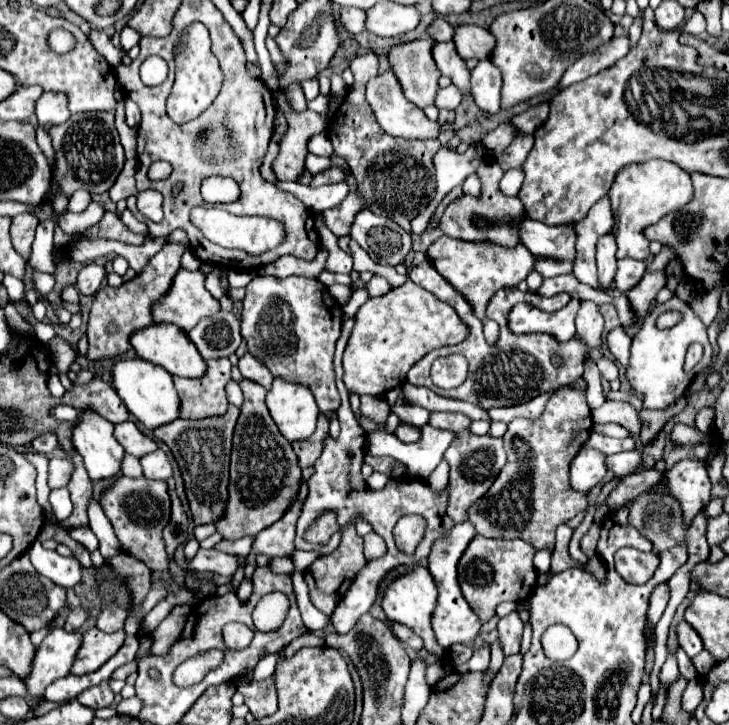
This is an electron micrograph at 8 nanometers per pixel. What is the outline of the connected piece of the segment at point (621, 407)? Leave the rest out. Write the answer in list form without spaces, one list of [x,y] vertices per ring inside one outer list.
[[[607,400],[597,410],[593,410],[593,422],[595,424],[615,422],[615,424],[621,424],[623,428],[627,428],[631,434],[641,432],[639,412],[627,402]]]

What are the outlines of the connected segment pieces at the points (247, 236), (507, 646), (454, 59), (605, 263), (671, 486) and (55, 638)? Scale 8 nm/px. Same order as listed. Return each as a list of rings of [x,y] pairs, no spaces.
[[[193,208],[191,222],[203,232],[203,236],[223,248],[239,248],[251,256],[259,256],[271,248],[277,248],[283,242],[283,224],[265,216],[235,216],[223,208]]]
[[[511,612],[503,616],[497,624],[497,630],[499,630],[499,640],[505,656],[517,654],[521,646],[521,634],[523,634],[523,620],[519,618],[519,614]]]
[[[437,42],[431,54],[439,72],[443,76],[449,76],[463,95],[471,94],[470,70],[465,68],[465,60],[461,60],[459,54],[455,52],[453,42]]]
[[[605,234],[597,242],[597,280],[599,280],[599,290],[607,292],[613,278],[615,278],[615,268],[617,268],[617,258],[615,258],[615,238],[611,234]]]
[[[681,460],[665,472],[665,478],[649,488],[649,492],[673,496],[683,514],[683,526],[689,526],[697,512],[711,500],[711,480],[705,464],[699,460]]]
[[[55,628],[45,636],[41,646],[35,652],[35,660],[31,664],[31,672],[23,678],[29,696],[41,700],[45,688],[69,674],[69,668],[75,660],[77,648],[81,644],[81,634],[65,632],[63,628]]]

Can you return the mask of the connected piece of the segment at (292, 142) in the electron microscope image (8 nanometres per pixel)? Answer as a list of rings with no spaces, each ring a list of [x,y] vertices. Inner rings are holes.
[[[278,90],[275,93],[277,108],[287,118],[287,132],[279,142],[279,156],[273,162],[273,172],[279,180],[297,180],[297,176],[305,168],[305,154],[307,154],[307,140],[313,134],[323,132],[325,118],[317,112],[305,110],[295,112],[287,96]]]

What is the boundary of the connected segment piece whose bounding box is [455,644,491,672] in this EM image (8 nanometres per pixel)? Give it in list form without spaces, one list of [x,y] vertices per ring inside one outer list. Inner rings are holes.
[[[483,644],[479,650],[475,650],[473,658],[461,666],[457,666],[455,670],[457,672],[485,672],[487,666],[489,666],[489,660],[491,660],[491,646],[489,644]]]

